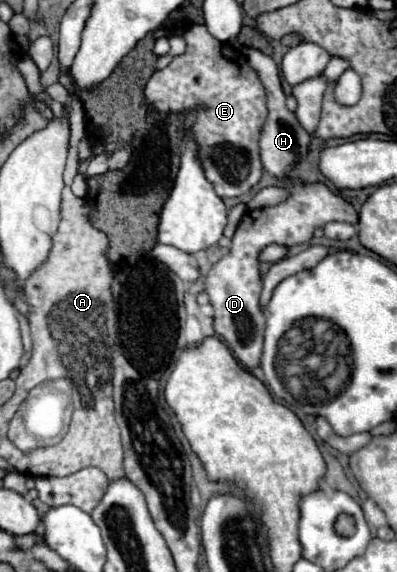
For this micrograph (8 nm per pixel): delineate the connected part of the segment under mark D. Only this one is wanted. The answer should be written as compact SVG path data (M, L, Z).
M294 185L290 189L290 199L270 209L248 211L234 237L232 249L226 257L222 257L206 277L206 293L214 307L214 329L216 335L226 341L236 359L246 367L254 369L260 365L262 357L262 335L264 335L264 313L260 307L260 263L258 251L270 243L278 243L284 247L298 245L312 239L312 231L316 227L324 227L330 221L348 221L356 223L358 213L350 203L346 203L340 195L334 195L326 185Z

